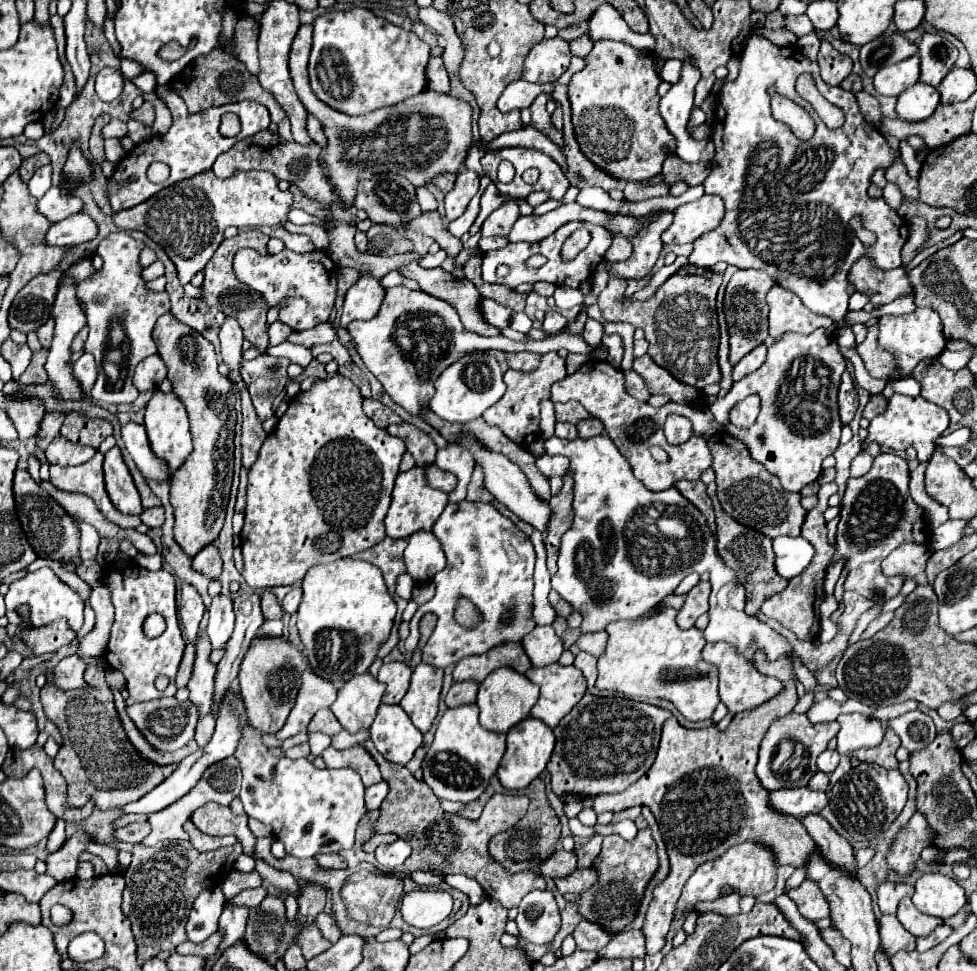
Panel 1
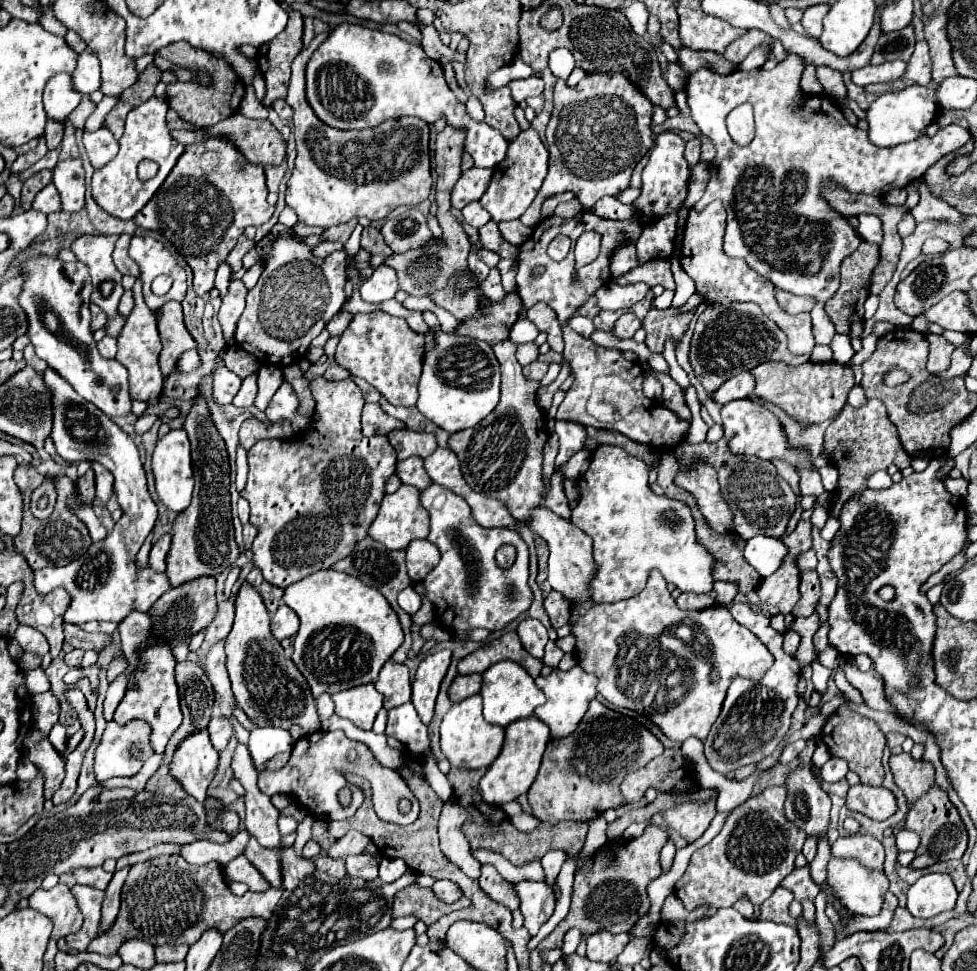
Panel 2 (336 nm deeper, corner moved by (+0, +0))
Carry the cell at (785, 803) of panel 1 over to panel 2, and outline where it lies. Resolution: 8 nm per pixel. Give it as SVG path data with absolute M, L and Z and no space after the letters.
M784 785L766 787L760 795L746 799L726 817L722 831L708 845L692 853L684 875L674 887L686 911L702 905L714 909L732 907L740 897L760 905L794 869L794 859L802 851L806 835L784 815L784 789Z

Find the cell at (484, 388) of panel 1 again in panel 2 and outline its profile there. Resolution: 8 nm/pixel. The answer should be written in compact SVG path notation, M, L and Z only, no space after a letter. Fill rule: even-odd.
M422 313L424 321L434 329L436 345L424 355L424 367L418 381L418 411L434 425L448 433L456 433L480 423L500 399L500 365L486 341L472 337L448 335L440 329L432 313ZM484 389L484 391L480 391Z

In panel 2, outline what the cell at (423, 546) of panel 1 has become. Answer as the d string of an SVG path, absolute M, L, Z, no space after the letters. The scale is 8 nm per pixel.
M418 539L406 547L406 567L408 567L408 575L414 583L422 581L426 577L426 573L430 573L430 569L434 569L436 563L438 563L438 549L434 545L430 545L430 541Z

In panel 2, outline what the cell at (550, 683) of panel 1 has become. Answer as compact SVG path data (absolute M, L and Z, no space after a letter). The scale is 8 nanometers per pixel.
M578 665L572 667L570 671L552 671L548 677L538 677L536 679L536 685L542 689L542 693L546 695L546 703L542 707L536 707L534 715L538 719L542 719L548 727L550 727L550 735L554 739L558 737L566 737L570 735L578 723L582 721L582 717L586 715L588 711L588 705L590 701L598 695L596 691L596 683L598 683L598 677L594 677L592 673L586 673L584 669L580 669Z

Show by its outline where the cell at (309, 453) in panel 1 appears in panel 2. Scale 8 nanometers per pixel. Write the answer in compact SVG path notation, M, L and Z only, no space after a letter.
M316 377L316 379L310 381L310 389L312 389L312 395L316 399L316 411L314 411L314 419L312 419L310 427L306 431L298 433L294 441L262 439L262 441L254 443L252 449L248 451L248 481L246 481L246 487L240 491L240 495L250 503L250 523L258 527L258 535L256 535L256 539L252 543L252 551L254 551L254 559L252 561L254 561L254 565L258 569L262 569L264 579L268 583L274 583L276 587L282 587L282 589L286 589L288 585L296 583L298 579L304 579L304 577L312 575L314 571L330 569L334 563L338 563L340 559L344 559L346 555L352 553L354 545L366 537L368 527L376 519L380 501L384 497L384 483L394 473L394 465L396 465L396 451L388 443L388 437L364 437L362 435L360 413L362 413L362 407L364 407L364 397L362 397L362 391L356 387L356 383L352 379L326 381L324 377Z

